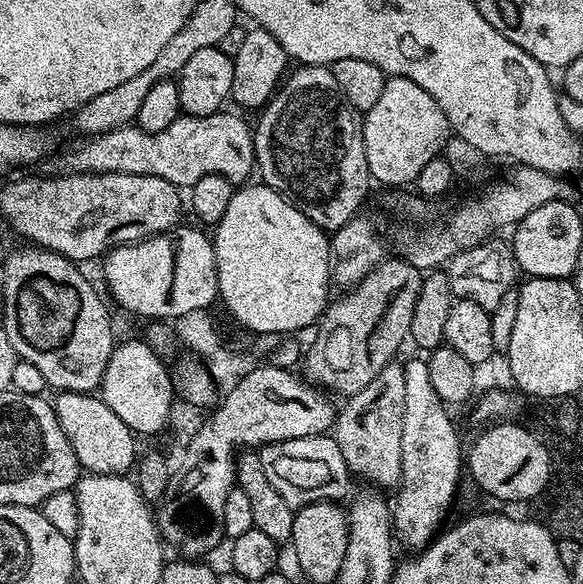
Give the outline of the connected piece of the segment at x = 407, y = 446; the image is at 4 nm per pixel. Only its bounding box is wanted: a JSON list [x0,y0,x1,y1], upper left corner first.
[391,359,462,550]

